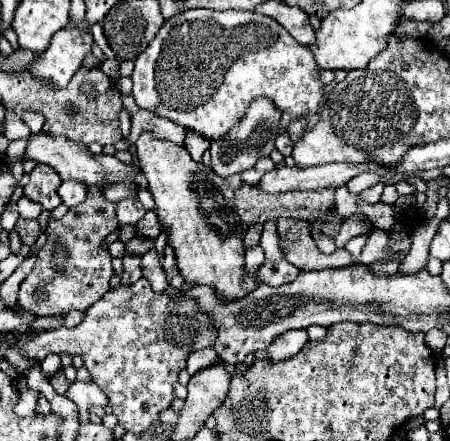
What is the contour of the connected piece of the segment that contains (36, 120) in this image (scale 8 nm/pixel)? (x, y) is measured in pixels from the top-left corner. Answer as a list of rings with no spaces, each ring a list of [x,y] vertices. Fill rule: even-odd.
[[[25,111],[22,116],[23,121],[28,126],[33,126],[33,134],[37,134],[41,131],[45,118],[41,113]]]

